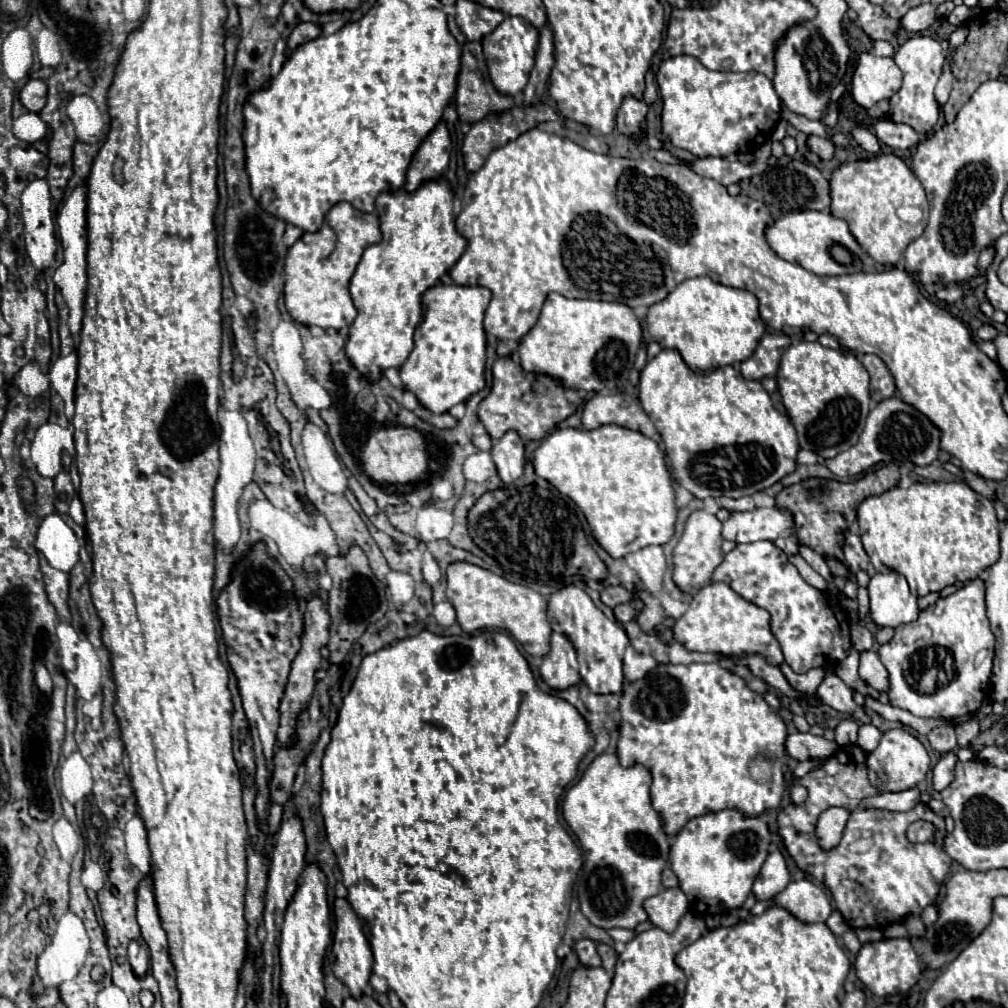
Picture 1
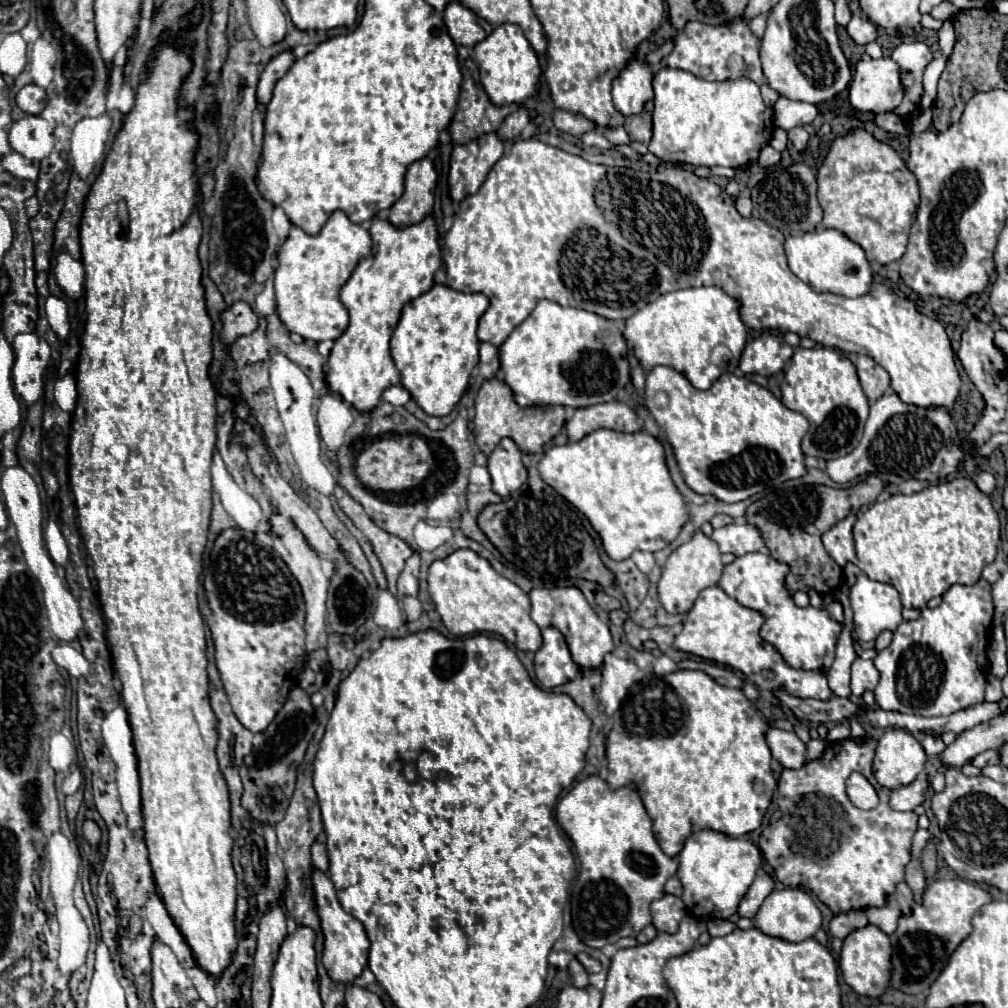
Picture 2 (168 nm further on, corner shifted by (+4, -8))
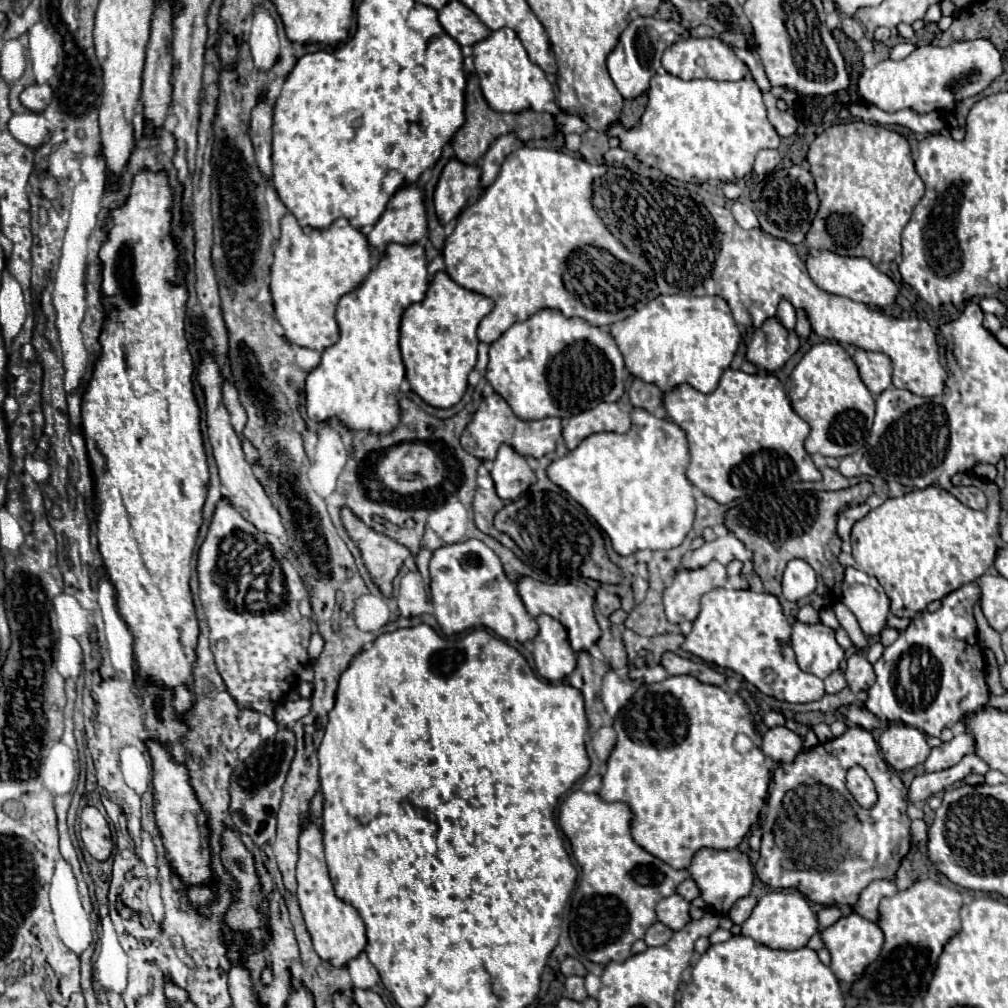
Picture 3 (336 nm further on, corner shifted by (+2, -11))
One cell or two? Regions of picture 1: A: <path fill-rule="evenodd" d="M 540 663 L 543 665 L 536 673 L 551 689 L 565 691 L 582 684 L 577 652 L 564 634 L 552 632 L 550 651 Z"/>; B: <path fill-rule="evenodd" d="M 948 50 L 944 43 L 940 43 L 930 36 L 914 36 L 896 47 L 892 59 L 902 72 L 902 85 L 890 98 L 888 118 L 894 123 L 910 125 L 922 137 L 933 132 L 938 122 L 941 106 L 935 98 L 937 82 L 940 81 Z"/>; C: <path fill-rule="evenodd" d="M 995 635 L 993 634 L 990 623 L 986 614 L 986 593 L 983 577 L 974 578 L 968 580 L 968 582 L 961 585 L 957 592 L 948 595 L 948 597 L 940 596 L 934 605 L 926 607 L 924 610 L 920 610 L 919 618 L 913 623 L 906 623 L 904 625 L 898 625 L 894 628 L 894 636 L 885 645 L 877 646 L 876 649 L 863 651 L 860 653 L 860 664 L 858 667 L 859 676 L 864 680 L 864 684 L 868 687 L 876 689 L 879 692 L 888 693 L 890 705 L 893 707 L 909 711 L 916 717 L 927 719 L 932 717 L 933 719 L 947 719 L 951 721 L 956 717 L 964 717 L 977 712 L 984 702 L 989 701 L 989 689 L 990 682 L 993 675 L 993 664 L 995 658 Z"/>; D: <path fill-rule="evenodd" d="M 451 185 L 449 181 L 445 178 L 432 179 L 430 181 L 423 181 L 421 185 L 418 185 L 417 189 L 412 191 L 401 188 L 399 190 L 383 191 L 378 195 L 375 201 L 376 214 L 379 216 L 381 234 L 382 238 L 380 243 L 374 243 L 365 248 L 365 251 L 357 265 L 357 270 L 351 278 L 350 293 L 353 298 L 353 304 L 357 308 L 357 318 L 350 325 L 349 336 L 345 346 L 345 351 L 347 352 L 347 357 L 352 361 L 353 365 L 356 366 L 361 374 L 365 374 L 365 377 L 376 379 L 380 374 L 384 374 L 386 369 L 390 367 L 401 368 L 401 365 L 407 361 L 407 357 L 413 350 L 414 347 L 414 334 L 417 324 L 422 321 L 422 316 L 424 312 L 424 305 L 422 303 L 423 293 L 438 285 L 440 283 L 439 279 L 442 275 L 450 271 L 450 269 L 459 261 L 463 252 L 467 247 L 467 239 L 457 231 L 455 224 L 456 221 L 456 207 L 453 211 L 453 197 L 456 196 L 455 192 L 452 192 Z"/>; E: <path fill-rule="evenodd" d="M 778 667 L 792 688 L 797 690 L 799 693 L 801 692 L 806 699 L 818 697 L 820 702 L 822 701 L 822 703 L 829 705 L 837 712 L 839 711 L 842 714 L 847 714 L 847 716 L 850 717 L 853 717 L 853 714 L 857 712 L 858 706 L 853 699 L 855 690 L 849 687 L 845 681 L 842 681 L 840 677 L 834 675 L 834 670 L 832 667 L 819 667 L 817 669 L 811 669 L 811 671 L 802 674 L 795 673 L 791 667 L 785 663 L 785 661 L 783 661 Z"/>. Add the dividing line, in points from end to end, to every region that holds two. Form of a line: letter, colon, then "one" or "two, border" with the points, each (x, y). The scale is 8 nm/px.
A: one
B: one
C: two, border (876, 648), (878, 657), (888, 673), (888, 692)
D: one
E: two, border (832, 673), (828, 673), (817, 686), (817, 696)

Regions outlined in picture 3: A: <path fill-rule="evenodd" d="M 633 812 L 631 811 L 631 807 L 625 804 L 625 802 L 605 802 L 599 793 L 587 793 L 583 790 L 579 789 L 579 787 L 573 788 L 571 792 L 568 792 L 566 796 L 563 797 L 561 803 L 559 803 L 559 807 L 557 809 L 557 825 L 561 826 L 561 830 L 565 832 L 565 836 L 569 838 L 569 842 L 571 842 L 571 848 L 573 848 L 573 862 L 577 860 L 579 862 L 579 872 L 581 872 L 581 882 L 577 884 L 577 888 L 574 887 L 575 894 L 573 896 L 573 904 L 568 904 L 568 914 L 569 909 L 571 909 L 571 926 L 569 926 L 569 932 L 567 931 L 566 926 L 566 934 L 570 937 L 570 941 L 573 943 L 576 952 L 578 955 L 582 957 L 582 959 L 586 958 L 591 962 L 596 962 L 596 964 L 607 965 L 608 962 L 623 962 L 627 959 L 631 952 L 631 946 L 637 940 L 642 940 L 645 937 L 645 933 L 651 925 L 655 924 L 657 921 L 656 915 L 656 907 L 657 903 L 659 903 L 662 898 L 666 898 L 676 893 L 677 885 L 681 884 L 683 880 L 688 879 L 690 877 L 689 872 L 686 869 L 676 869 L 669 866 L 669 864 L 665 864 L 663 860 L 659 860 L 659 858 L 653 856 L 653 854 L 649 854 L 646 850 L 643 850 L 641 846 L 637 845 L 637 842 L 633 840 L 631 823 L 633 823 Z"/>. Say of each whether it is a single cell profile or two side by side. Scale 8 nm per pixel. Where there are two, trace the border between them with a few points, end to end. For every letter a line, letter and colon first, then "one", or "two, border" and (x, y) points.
A: one

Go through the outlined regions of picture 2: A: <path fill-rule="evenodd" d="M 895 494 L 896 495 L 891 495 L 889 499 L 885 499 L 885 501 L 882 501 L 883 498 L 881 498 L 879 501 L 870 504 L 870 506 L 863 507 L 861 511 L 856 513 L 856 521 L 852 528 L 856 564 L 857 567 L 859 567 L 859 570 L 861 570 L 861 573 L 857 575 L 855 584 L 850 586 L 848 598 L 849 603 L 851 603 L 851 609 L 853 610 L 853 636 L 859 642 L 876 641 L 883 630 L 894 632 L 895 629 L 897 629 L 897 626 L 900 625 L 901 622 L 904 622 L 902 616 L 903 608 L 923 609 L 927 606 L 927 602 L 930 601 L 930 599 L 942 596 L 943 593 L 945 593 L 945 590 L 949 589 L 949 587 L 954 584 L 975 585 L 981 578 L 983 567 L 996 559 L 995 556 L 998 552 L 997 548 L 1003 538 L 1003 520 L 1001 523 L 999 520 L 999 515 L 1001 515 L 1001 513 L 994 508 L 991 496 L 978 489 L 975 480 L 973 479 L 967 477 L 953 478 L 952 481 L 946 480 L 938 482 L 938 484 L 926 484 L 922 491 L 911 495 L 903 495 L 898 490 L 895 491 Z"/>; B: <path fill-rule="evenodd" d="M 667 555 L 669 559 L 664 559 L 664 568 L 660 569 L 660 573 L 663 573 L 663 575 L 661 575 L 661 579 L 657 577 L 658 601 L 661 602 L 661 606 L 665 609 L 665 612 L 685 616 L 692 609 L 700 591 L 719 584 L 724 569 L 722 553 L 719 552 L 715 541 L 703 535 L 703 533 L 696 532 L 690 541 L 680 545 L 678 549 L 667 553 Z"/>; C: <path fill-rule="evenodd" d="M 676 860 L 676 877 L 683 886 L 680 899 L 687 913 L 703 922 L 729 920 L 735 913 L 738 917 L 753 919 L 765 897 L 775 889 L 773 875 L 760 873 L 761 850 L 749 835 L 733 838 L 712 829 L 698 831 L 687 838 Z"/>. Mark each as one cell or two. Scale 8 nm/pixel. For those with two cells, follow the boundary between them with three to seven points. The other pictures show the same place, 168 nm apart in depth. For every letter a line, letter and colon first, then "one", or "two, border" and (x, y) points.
A: two, border (861, 572), (864, 572), (874, 580), (890, 584), (898, 593), (903, 607)
B: one
C: two, border (759, 872), (740, 898), (736, 912)

